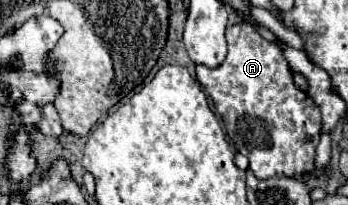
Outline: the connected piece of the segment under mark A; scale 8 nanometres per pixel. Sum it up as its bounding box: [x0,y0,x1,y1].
[197,23,321,179]

